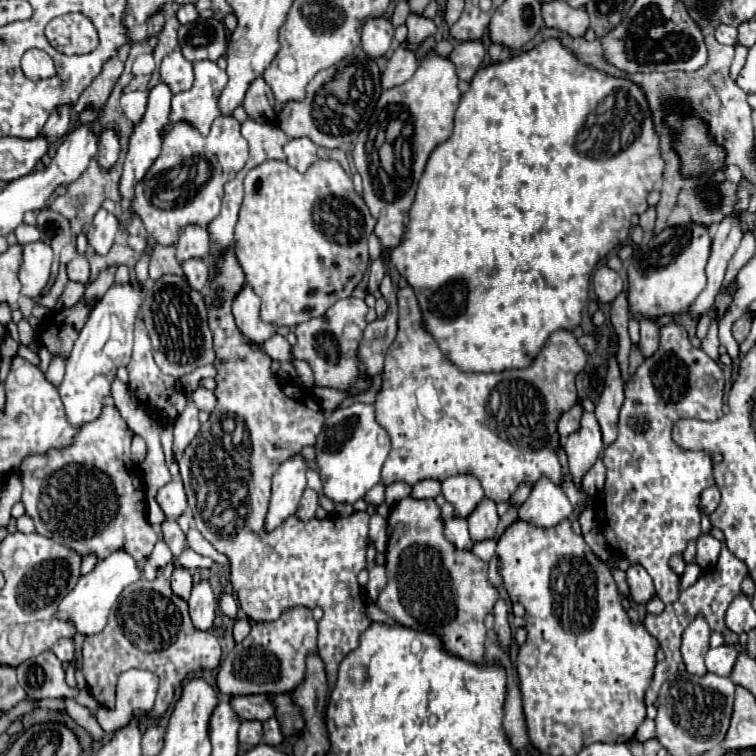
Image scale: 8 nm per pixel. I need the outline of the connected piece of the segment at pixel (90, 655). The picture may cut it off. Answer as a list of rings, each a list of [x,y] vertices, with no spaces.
[[[165,565],[163,575],[159,575],[155,581],[141,577],[133,585],[125,587],[109,613],[109,623],[105,629],[97,635],[85,637],[81,651],[81,671],[87,679],[91,695],[101,707],[113,709],[115,685],[121,673],[133,667],[149,669],[159,677],[159,691],[147,717],[159,719],[167,713],[175,691],[189,673],[215,669],[221,663],[221,645],[215,635],[209,631],[195,631],[189,619],[187,603],[173,595],[169,587],[171,571],[173,565]]]

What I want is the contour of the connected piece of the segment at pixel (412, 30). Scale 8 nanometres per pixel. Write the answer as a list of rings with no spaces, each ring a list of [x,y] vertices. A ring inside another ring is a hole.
[[[411,13],[411,15],[407,17],[407,29],[409,29],[409,33],[407,33],[405,45],[407,45],[407,49],[411,49],[411,51],[419,49],[419,45],[421,45],[425,39],[429,39],[429,37],[433,37],[433,35],[437,33],[437,25],[435,25],[431,19],[419,17],[419,15],[415,15],[415,13]]]

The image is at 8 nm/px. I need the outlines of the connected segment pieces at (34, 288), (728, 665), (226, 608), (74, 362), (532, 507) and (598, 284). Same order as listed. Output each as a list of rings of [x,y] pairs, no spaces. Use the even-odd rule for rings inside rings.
[[[35,241],[25,245],[23,249],[23,263],[19,269],[19,281],[21,281],[21,295],[37,299],[41,297],[49,273],[51,273],[51,249],[43,241]]]
[[[721,645],[721,647],[707,651],[705,665],[711,673],[727,677],[735,665],[735,659],[737,659],[737,649],[731,645]]]
[[[223,595],[223,597],[221,597],[221,611],[223,611],[227,617],[231,617],[231,619],[237,617],[237,601],[235,601],[233,595]]]
[[[135,281],[113,283],[89,313],[89,319],[83,325],[69,353],[65,377],[63,383],[59,385],[61,401],[65,405],[71,425],[85,425],[99,417],[101,399],[109,393],[109,385],[117,373],[117,367],[127,365],[131,361],[133,323],[137,319],[137,311],[143,303],[143,297],[145,293]]]
[[[541,477],[529,499],[519,507],[519,519],[527,521],[541,529],[551,529],[559,525],[573,513],[573,505],[563,493],[563,489],[551,483],[547,477]]]
[[[603,265],[593,275],[593,289],[595,289],[599,301],[611,303],[625,289],[625,281],[617,271]]]

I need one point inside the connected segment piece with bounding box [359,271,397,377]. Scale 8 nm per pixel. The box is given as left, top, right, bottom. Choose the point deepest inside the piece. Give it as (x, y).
(378, 336)

